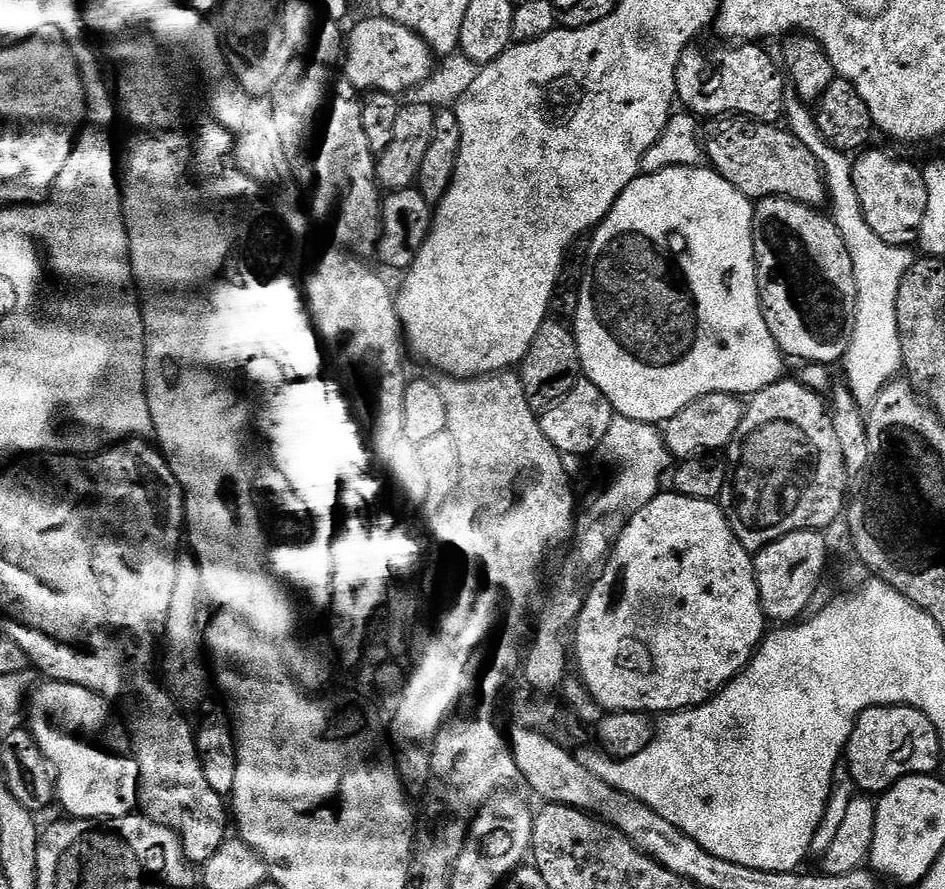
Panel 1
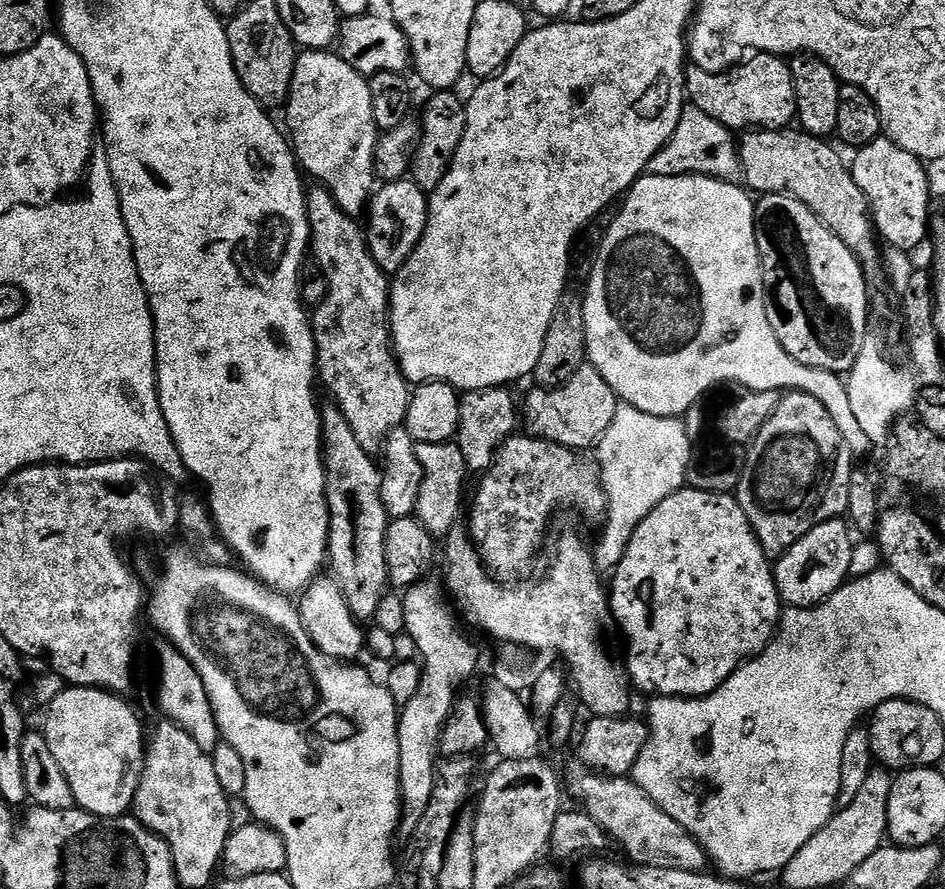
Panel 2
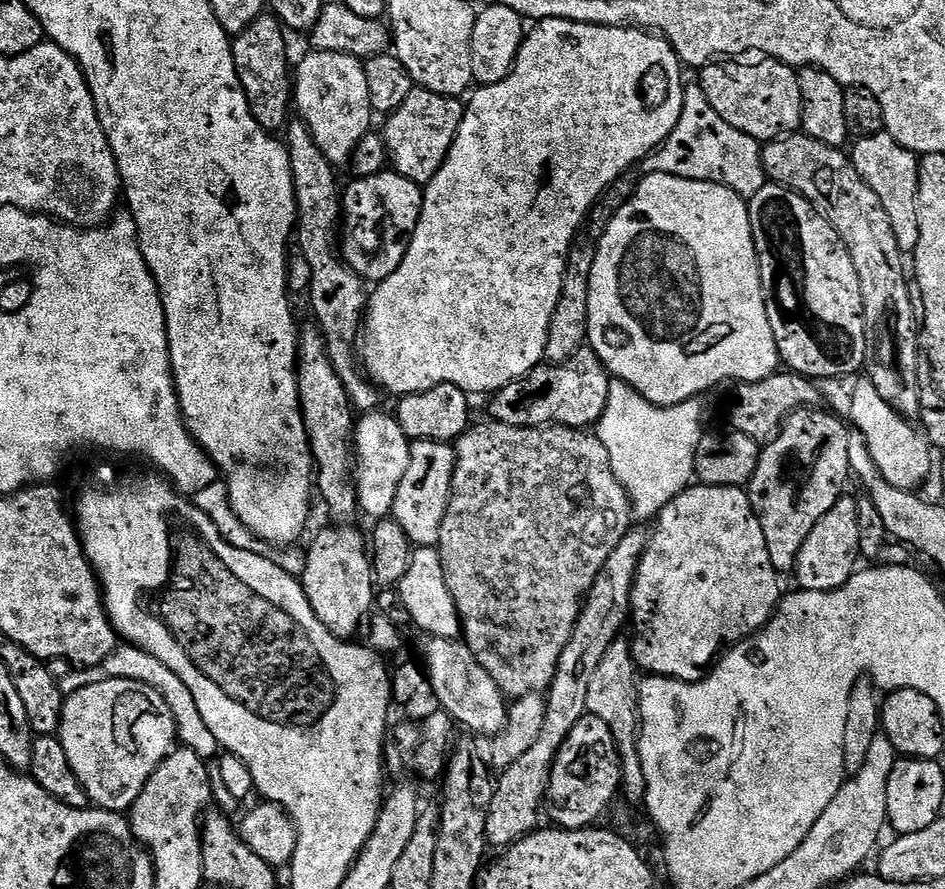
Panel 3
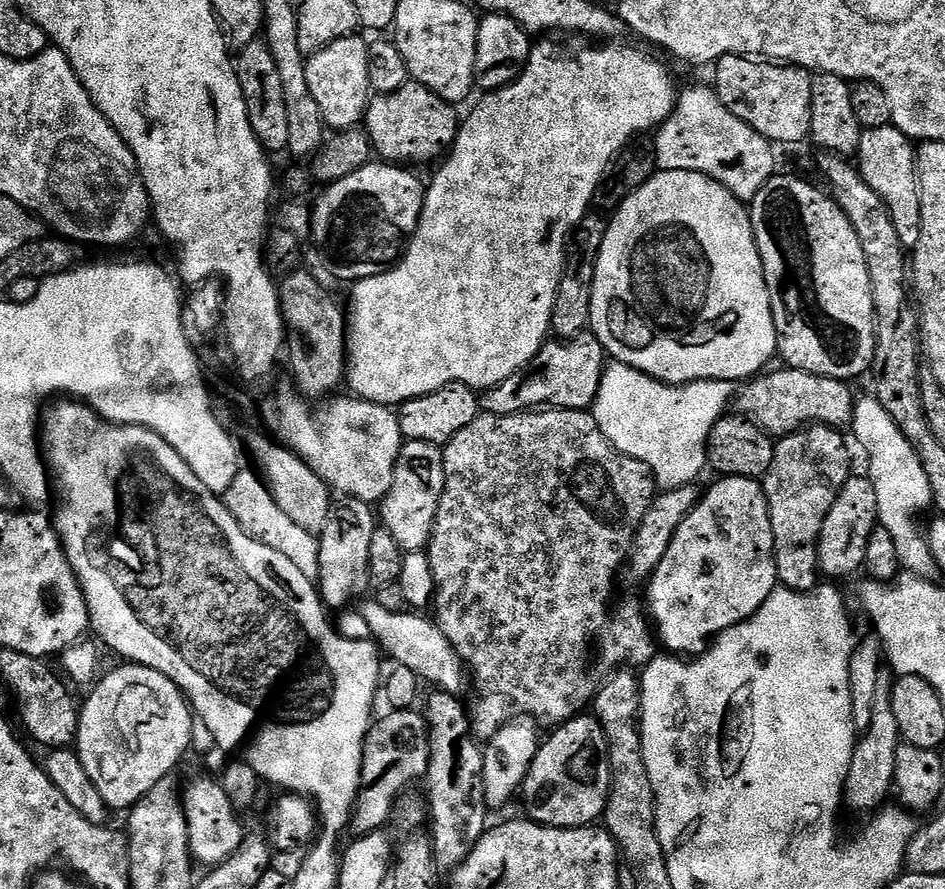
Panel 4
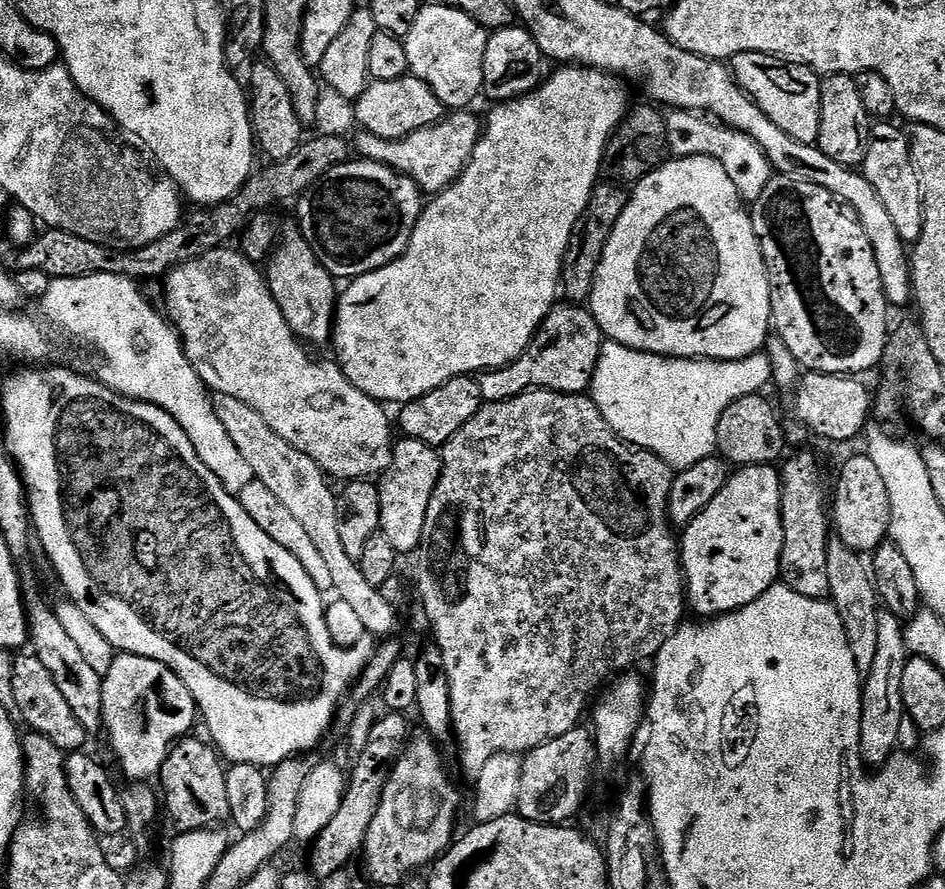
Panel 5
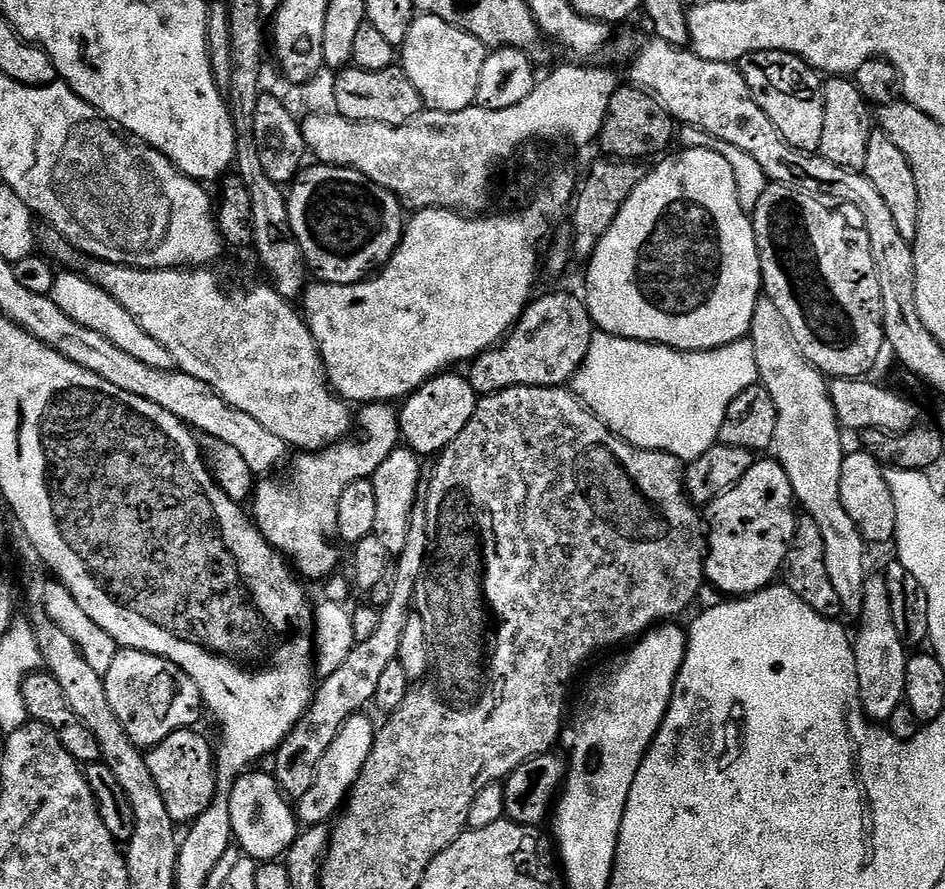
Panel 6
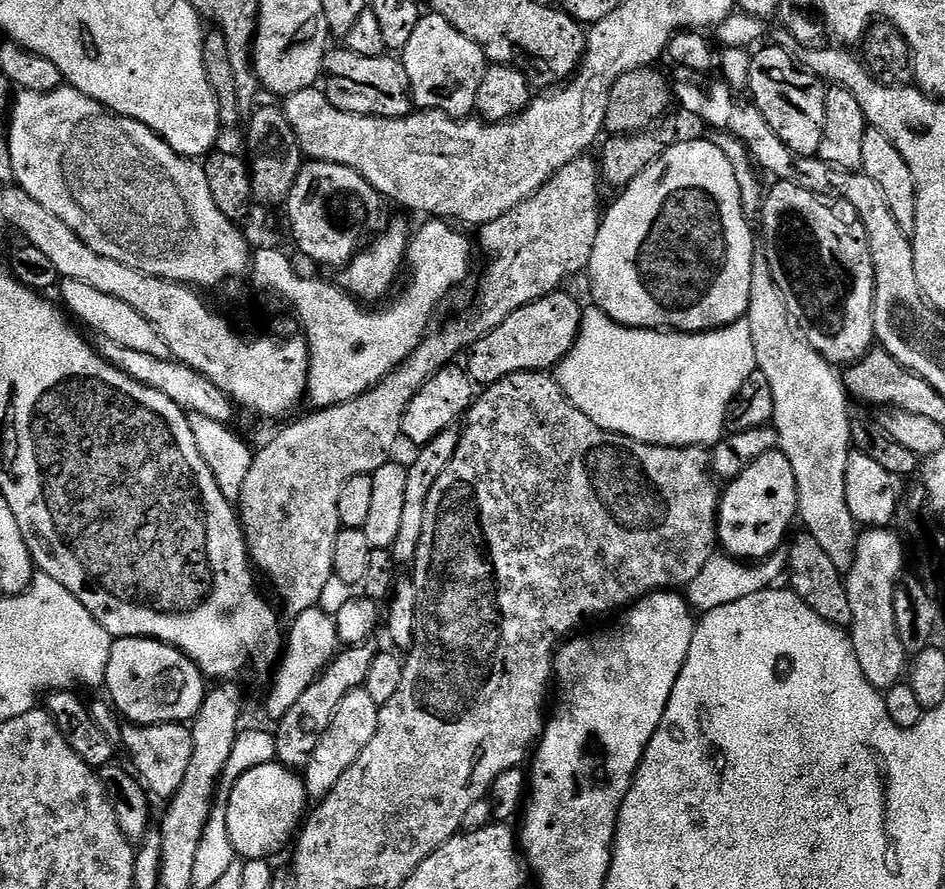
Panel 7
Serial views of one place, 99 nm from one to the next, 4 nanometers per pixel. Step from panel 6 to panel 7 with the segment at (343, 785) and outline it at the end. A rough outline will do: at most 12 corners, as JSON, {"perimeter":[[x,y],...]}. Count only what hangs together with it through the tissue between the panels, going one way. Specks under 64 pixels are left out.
{"perimeter":[[364,687],[342,698],[302,779],[313,801],[338,786],[380,725]]}

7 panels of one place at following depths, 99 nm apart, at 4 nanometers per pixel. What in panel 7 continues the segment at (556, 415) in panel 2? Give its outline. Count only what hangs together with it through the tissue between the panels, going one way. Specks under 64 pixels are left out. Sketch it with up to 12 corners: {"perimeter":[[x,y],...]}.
{"perimeter":[[568,290],[514,310],[467,349],[473,385],[555,369],[583,317]]}

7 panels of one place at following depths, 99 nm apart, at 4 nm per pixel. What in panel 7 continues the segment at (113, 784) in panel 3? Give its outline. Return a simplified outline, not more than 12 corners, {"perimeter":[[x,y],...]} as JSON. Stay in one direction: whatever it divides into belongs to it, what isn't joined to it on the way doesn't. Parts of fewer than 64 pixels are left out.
{"perimeter":[[145,636],[113,643],[104,679],[129,724],[195,720],[204,673]]}

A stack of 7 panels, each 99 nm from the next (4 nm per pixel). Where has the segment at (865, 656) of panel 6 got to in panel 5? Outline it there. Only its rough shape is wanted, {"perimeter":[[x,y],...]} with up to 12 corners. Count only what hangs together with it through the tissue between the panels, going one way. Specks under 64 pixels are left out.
{"perimeter":[[878,614],[860,694],[860,755],[885,764],[906,719],[900,619]]}

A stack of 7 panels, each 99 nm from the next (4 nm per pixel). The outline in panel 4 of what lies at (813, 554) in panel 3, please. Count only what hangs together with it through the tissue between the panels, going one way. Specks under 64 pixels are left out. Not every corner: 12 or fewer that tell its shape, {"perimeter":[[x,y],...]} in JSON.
{"perimeter":[[849,475],[818,542],[821,573],[864,567],[878,526],[867,475]]}

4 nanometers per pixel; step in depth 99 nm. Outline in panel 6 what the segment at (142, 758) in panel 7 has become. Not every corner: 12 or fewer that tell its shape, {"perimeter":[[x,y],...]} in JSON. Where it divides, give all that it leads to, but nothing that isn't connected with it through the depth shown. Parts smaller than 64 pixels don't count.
{"perimeter":[[180,728],[147,749],[178,826],[215,796],[213,745]]}

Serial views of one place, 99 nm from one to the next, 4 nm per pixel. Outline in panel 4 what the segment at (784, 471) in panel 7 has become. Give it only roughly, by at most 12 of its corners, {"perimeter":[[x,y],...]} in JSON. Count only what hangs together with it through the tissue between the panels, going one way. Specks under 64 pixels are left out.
{"perimeter":[[726,476],[646,585],[695,658],[778,586],[763,483]]}

